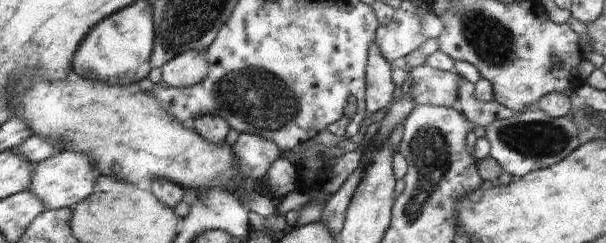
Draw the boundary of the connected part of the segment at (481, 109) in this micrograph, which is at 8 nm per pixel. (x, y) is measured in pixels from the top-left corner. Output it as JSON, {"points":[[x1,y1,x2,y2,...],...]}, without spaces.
{"points":[[459,77,458,99,461,113,473,126,481,125,485,128,493,119,508,119,515,113,495,99,481,102,474,95,474,84,466,78]]}

